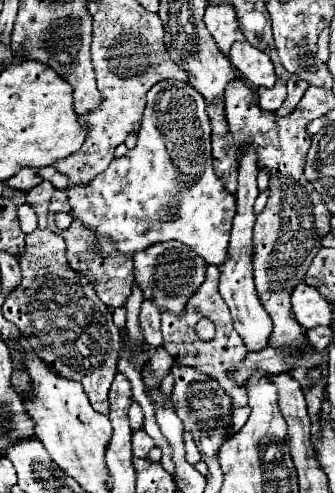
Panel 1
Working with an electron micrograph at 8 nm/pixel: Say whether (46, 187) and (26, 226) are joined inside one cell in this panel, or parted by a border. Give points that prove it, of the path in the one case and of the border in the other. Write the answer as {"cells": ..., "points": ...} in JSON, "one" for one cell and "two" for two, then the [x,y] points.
{"cells":"two","points":[[27,203],[28,205],[31,205],[32,209],[35,209],[35,212],[37,213],[38,227]]}

